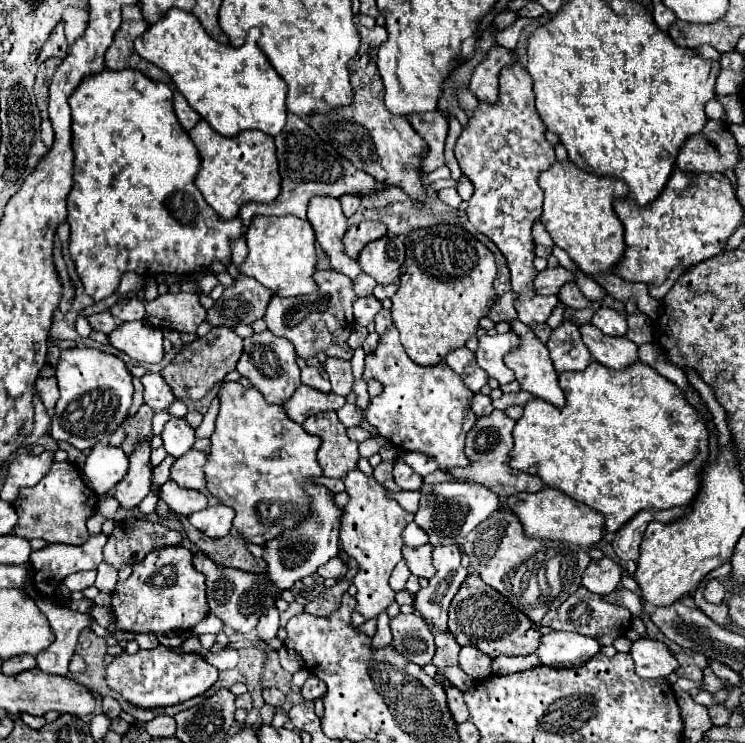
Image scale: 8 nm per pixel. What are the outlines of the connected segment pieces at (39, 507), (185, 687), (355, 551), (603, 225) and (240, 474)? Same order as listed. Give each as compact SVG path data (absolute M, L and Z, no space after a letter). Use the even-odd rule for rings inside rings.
M63 461L63 463L53 463L51 471L33 487L27 487L19 493L17 501L13 503L19 521L15 525L15 535L33 539L41 537L47 543L69 543L69 545L81 545L87 541L89 531L85 527L85 521L97 511L97 493L89 489L77 467Z
M159 645L151 651L137 651L135 655L123 653L107 667L107 685L125 701L139 709L157 709L185 703L203 695L217 681L217 669L197 653L171 653Z
M359 469L349 471L343 477L343 483L347 487L349 503L345 505L345 519L341 525L341 547L359 567L353 577L353 585L357 587L357 611L365 619L375 619L395 599L395 591L387 581L401 561L401 533L413 521L413 513L407 513L395 499L391 499L375 477L369 477Z
M569 159L555 161L549 169L541 171L537 183L545 193L541 223L555 245L561 247L583 273L611 271L625 249L623 225L615 217L613 199L625 197L629 193L627 185L615 185L613 177L587 173Z
M223 381L217 393L219 415L211 435L211 449L203 467L207 489L221 505L235 511L233 527L249 543L265 545L269 537L297 525L309 513L309 497L301 491L307 477L321 475L317 449L321 439L285 417L281 405L267 403L257 389Z

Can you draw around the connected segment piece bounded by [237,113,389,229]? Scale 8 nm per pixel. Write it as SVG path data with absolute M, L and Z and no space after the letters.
M287 113L287 125L275 137L275 147L277 147L277 161L281 173L281 193L273 203L245 203L237 215L245 225L245 229L249 227L255 215L275 215L275 217L295 215L299 219L305 219L307 205L315 195L327 195L335 199L343 195L371 197L389 187L387 183L375 181L365 171L355 169L355 165L349 159L341 157L333 147L325 145L325 141L321 141L317 133L313 133L313 129L293 113Z

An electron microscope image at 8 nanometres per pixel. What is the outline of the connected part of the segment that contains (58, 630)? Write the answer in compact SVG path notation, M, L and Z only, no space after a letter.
M37 597L35 603L41 609L41 613L47 615L51 631L55 633L53 645L37 655L37 667L51 675L67 675L67 665L75 653L77 637L89 625L89 617L79 611L71 611L55 603L49 603L41 597Z

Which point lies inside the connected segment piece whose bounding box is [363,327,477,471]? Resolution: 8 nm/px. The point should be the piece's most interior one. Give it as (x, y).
(427, 410)

